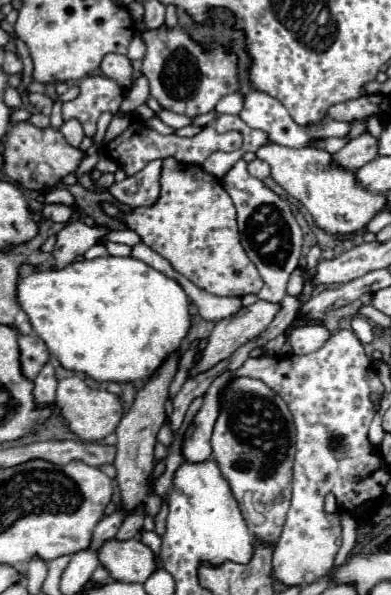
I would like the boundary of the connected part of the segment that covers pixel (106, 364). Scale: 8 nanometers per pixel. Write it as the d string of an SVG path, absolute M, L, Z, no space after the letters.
M106 255L106 257L96 257L96 259L90 259L90 261L88 259L80 259L80 261L74 261L74 263L66 265L64 269L52 269L52 267L50 269L40 269L40 267L24 263L24 265L20 265L20 273L18 273L16 299L18 299L18 305L22 307L22 311L28 315L34 333L46 343L48 351L54 357L58 357L62 367L64 369L72 369L72 371L82 371L88 377L92 377L94 381L118 381L118 383L124 383L124 381L148 379L164 363L164 359L180 345L180 339L186 337L186 333L190 329L190 299L186 297L184 289L174 279L168 279L160 271L152 269L150 265L146 265L146 263L142 263L140 259L134 259L134 257L112 257L112 255Z

